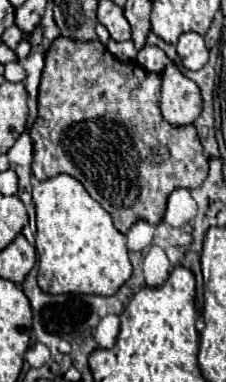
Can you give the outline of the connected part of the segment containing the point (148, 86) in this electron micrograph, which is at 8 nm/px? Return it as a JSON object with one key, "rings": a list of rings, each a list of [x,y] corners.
{"rings":[[[57,37],[51,43],[51,49],[49,49],[49,53],[45,57],[45,69],[43,69],[43,77],[41,77],[41,85],[39,85],[39,117],[37,117],[35,125],[29,131],[31,139],[33,139],[33,165],[31,165],[33,175],[39,181],[61,175],[61,173],[67,173],[67,175],[75,177],[77,181],[83,183],[87,193],[111,215],[115,227],[121,233],[127,233],[129,227],[139,219],[145,219],[145,221],[149,221],[153,225],[157,225],[165,215],[165,203],[167,203],[167,197],[171,195],[171,191],[175,191],[179,187],[185,187],[185,189],[199,187],[205,181],[207,171],[209,171],[209,165],[207,165],[207,159],[203,155],[203,147],[201,147],[201,141],[197,137],[195,127],[193,125],[175,127],[175,125],[171,125],[171,123],[167,123],[163,119],[163,115],[159,111],[159,87],[161,87],[161,75],[147,73],[137,63],[123,63],[123,61],[115,59],[99,39],[95,39],[95,41],[73,41],[69,37]]]}

